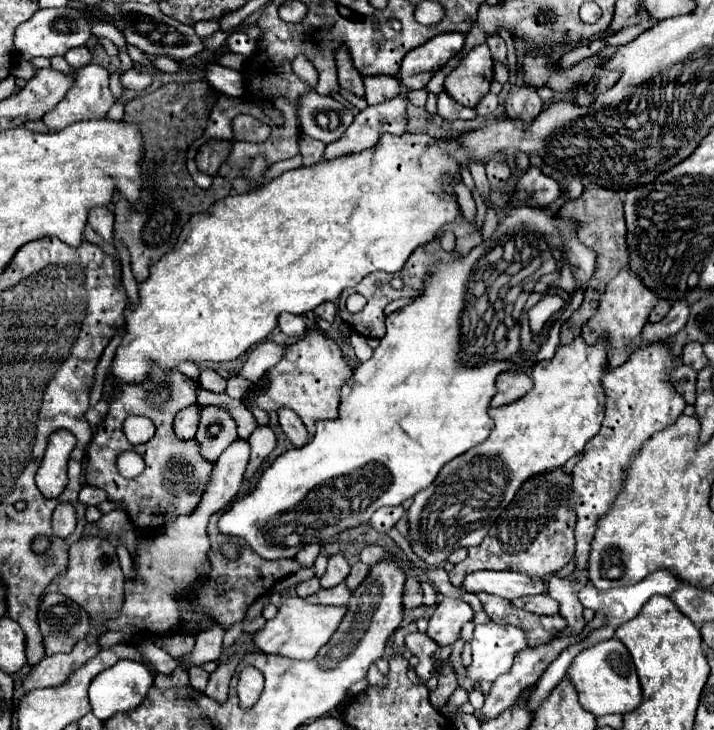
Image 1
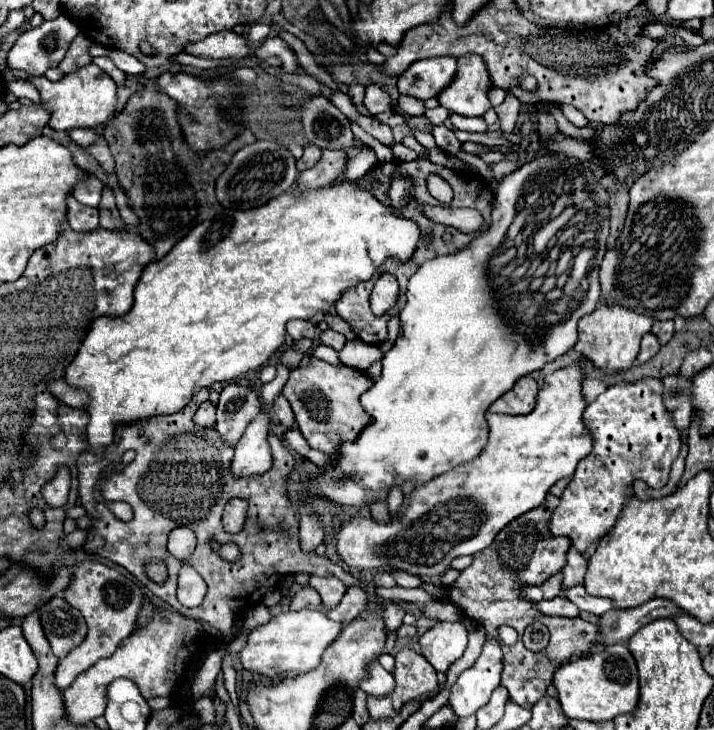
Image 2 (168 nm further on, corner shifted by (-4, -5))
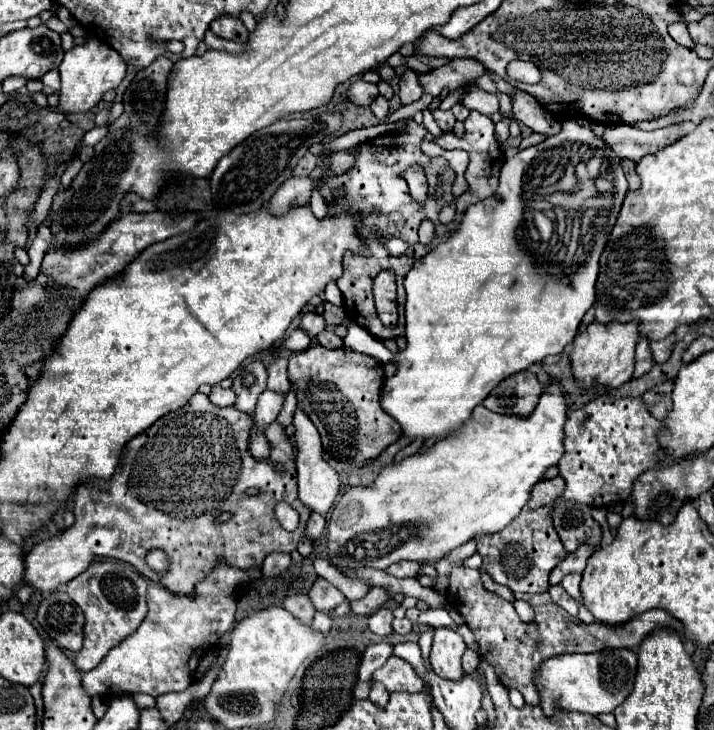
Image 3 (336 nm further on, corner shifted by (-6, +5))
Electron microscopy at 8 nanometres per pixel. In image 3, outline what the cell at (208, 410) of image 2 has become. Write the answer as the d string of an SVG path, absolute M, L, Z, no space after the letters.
M212 386L210 402L216 404L216 406L220 406L220 408L232 406L232 404L234 404L234 392L232 392L232 390L222 390L220 386Z

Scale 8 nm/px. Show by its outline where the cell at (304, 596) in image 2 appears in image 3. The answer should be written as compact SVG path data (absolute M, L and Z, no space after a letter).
M304 592L286 596L284 602L282 602L282 606L284 606L288 612L292 612L294 616L298 616L300 620L306 620L306 622L312 622L312 618L314 618L314 614L316 614L316 608L314 608L314 604L310 602L310 596L304 594Z

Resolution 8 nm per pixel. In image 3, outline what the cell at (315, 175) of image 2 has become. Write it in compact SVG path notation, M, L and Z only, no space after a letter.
M292 176L290 180L286 180L286 184L282 184L282 188L278 188L278 192L274 192L274 196L270 198L270 210L274 214L282 214L286 212L290 206L294 204L306 204L310 202L310 194L314 188L314 180L312 176Z

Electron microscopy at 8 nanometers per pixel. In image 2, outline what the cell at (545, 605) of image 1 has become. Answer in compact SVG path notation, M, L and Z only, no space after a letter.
M552 598L552 600L542 600L536 604L538 610L542 614L550 614L550 616L566 616L566 618L576 618L580 614L580 610L568 602L566 598Z

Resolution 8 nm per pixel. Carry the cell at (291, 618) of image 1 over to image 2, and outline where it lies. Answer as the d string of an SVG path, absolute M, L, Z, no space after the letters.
M318 610L278 614L268 624L262 624L248 634L246 646L240 652L240 664L244 670L266 680L276 680L282 674L300 674L314 670L320 664L324 650L338 638L340 630L340 622L330 620Z

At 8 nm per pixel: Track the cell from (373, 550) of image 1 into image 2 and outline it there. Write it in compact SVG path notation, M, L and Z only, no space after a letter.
M390 570L396 578L396 584L404 586L404 588L418 588L422 584L422 578L420 576L414 576L414 574L408 574L408 572L400 572L400 570Z

